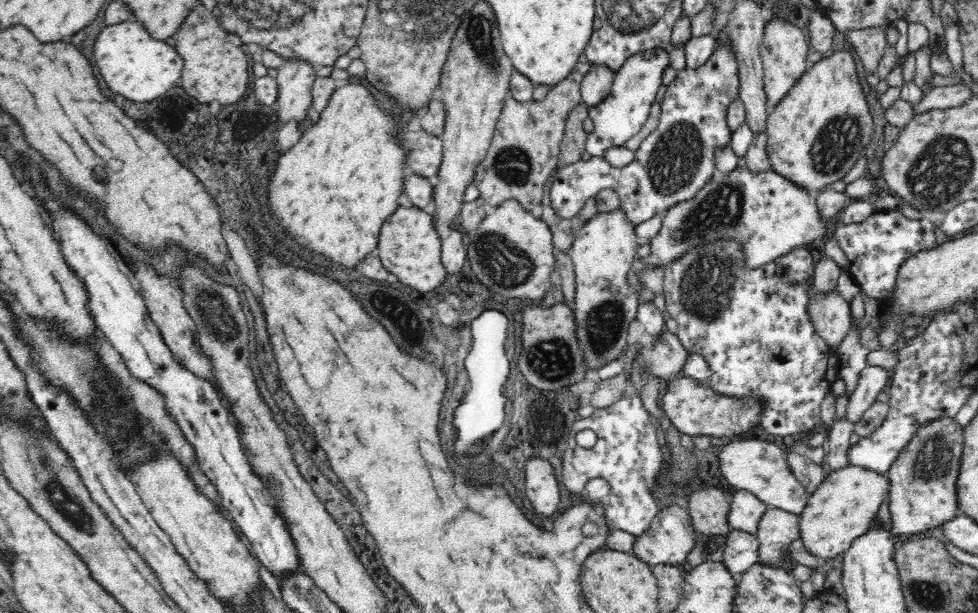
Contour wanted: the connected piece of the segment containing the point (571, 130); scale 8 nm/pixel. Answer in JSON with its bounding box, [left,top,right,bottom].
[558,102,589,167]

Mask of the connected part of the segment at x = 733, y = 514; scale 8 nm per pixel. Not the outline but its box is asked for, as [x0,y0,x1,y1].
[728,490,767,535]

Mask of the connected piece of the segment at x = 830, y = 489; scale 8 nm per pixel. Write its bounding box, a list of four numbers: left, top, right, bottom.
[799,465,890,563]

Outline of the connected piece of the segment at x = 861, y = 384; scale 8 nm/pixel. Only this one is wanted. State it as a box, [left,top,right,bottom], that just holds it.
[846,365,888,426]

